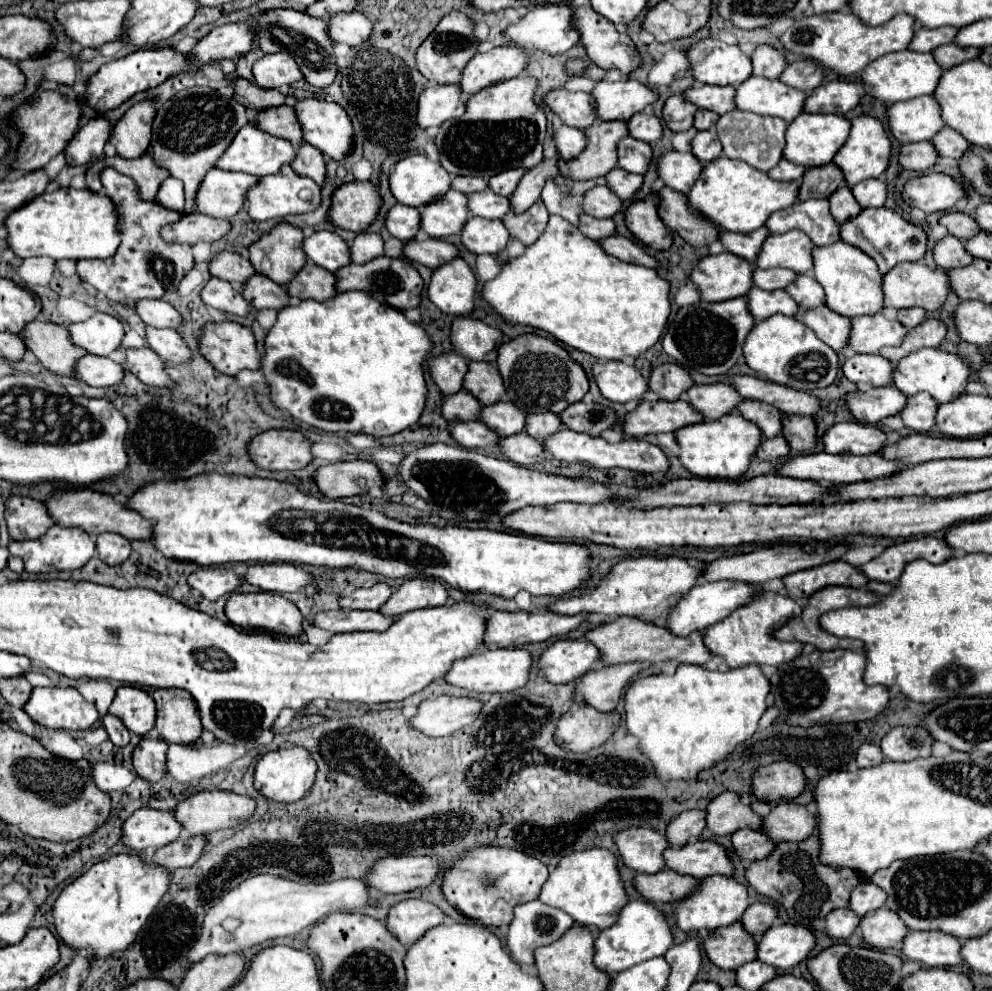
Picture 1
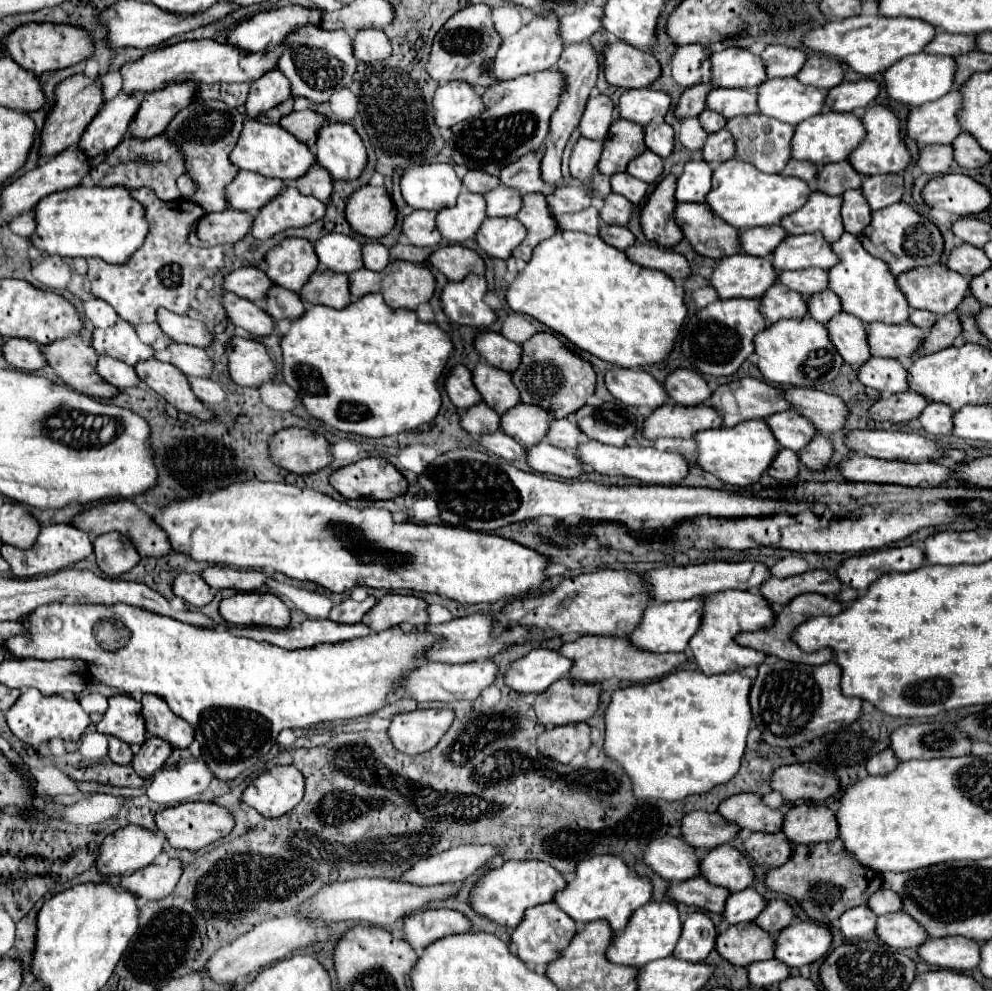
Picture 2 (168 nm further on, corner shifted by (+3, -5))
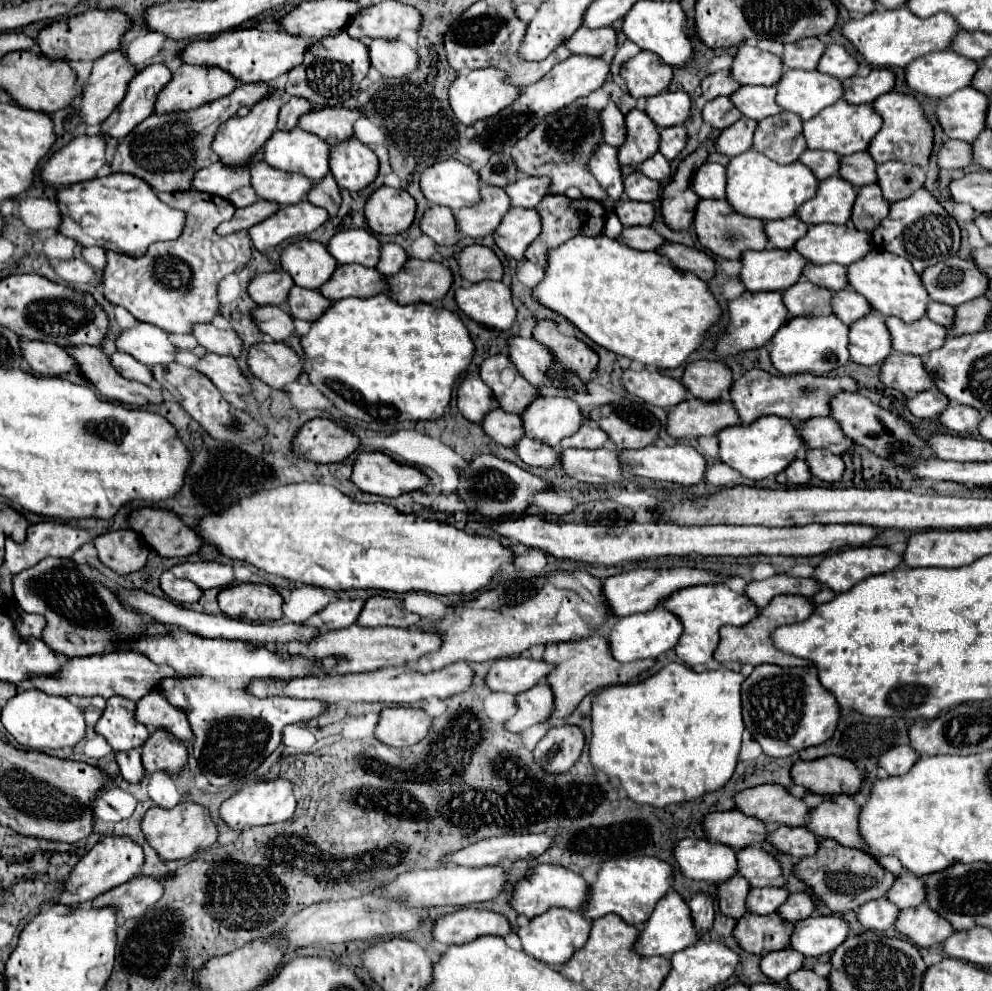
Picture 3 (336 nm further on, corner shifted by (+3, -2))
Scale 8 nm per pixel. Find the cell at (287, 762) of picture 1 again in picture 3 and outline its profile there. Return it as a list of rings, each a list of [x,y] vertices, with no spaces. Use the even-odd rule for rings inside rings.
[[[273,778],[273,780],[263,780],[255,782],[249,786],[243,786],[237,794],[227,798],[221,804],[221,818],[233,828],[241,830],[247,826],[265,826],[265,824],[275,824],[275,822],[285,822],[293,816],[295,810],[295,794],[293,794],[293,784],[287,778]]]

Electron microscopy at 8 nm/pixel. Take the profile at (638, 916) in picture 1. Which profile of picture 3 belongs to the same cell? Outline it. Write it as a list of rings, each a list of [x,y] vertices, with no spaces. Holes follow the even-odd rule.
[[[667,892],[655,906],[653,914],[649,916],[649,920],[643,924],[643,930],[637,936],[637,942],[633,944],[635,954],[639,956],[669,956],[675,954],[691,944],[695,944],[697,932],[691,924],[691,914],[689,914],[689,906],[683,902],[683,898],[677,892]]]

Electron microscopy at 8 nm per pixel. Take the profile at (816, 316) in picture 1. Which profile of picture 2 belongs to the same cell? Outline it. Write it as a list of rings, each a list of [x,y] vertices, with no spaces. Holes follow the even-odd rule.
[[[841,313],[827,323],[827,329],[845,363],[859,367],[871,357],[865,323],[857,321],[857,317]]]

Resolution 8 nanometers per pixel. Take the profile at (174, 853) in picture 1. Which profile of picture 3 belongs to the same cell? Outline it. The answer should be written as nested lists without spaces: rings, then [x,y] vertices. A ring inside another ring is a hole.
[[[135,876],[129,882],[97,896],[93,906],[117,906],[123,912],[123,918],[133,918],[153,906],[161,898],[163,890],[163,882],[155,876]]]

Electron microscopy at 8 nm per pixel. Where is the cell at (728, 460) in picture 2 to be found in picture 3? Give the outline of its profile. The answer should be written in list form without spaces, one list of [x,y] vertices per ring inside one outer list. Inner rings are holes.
[[[761,416],[751,424],[729,426],[727,430],[721,430],[717,434],[717,440],[719,440],[717,458],[749,480],[763,480],[779,474],[781,470],[785,470],[785,466],[789,466],[789,462],[793,462],[793,458],[797,458],[799,448],[803,448],[803,442],[797,436],[793,420],[777,416]]]

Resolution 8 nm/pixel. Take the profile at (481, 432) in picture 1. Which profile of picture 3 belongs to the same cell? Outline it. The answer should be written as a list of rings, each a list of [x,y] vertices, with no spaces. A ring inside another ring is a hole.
[[[523,436],[513,444],[515,454],[527,464],[527,466],[559,466],[557,462],[557,450],[551,446],[545,446],[543,442],[531,440]]]

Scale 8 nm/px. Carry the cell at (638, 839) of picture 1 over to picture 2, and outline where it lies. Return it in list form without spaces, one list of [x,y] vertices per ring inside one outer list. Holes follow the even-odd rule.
[[[659,837],[645,847],[645,863],[665,881],[687,881],[701,875],[699,851],[679,837]]]

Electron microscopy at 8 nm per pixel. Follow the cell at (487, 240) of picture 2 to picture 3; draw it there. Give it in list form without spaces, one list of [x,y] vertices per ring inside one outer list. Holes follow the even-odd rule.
[[[511,208],[497,230],[493,232],[495,244],[511,258],[521,260],[525,258],[527,246],[537,238],[541,230],[541,218],[535,214],[535,210],[527,208]]]

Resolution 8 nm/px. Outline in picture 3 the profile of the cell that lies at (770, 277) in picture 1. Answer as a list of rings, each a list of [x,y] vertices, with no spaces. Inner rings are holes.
[[[809,264],[803,270],[803,278],[813,282],[813,284],[817,284],[817,286],[833,290],[833,292],[847,288],[845,266],[837,266],[837,264],[825,264],[825,266]]]

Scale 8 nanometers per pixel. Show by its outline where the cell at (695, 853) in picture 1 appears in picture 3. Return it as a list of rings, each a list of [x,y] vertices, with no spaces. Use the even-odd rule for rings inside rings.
[[[741,848],[737,850],[737,874],[747,878],[751,888],[761,886],[783,886],[781,866],[761,848]]]

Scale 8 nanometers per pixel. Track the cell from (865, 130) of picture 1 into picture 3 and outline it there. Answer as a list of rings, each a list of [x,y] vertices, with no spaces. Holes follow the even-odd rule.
[[[887,92],[873,102],[873,110],[883,120],[881,130],[875,134],[875,138],[871,140],[871,144],[867,148],[867,152],[873,156],[873,160],[877,164],[883,164],[889,160],[899,160],[899,162],[915,164],[919,168],[927,168],[931,146],[933,146],[933,128],[925,120],[925,114],[923,114],[919,102],[907,94]]]

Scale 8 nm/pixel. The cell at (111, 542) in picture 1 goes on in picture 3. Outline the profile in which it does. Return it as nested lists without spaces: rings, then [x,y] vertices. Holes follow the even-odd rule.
[[[113,530],[97,536],[93,542],[99,552],[99,560],[117,574],[141,570],[149,556],[149,548],[133,530]]]

